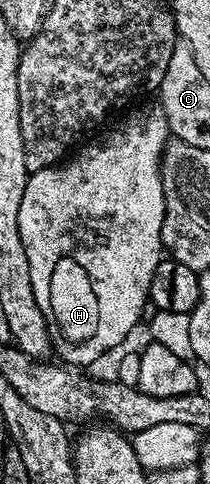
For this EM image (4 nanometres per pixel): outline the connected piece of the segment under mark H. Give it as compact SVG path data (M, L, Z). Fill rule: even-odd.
M161 110L138 111L130 115L115 131L107 133L103 139L95 141L91 147L86 147L78 156L59 161L53 167L45 167L33 172L26 180L24 197L20 197L20 241L24 245L24 254L28 256L28 269L32 277L32 293L36 293L36 305L40 305L40 313L44 313L44 321L48 325L50 346L53 354L59 355L63 364L74 369L86 369L89 363L97 361L101 355L109 353L113 347L118 347L130 335L130 330L138 323L142 310L148 307L150 298L150 282L152 273L156 273L156 265L164 257L162 245L162 226L164 225L164 185L162 184L162 150L166 148L171 138L170 125Z

